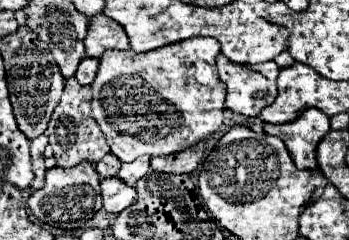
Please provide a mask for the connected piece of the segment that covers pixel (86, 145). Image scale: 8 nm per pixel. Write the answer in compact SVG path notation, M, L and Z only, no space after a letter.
M69 78L65 82L63 98L59 106L55 108L55 114L51 116L45 136L49 138L49 144L55 152L57 166L61 168L71 168L81 162L97 164L105 154L109 154L109 146L103 138L103 132L99 130L99 124L91 118L91 88L89 86L81 86L75 78Z

